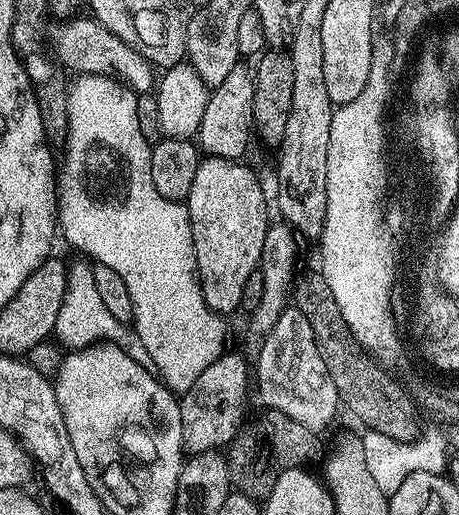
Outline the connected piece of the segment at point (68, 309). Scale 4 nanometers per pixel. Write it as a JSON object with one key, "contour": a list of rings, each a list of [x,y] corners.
{"contour":[[[87,261],[74,263],[68,268],[65,301],[57,315],[54,338],[58,344],[71,351],[90,348],[98,343],[106,343],[123,350],[135,363],[143,369],[154,372],[156,370],[153,357],[145,348],[145,343],[137,335],[132,326],[125,326],[106,310],[101,295],[98,294],[97,283],[94,282],[94,266]]]}

